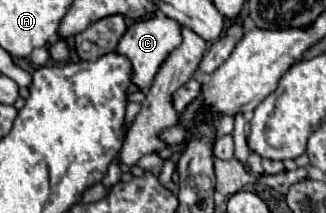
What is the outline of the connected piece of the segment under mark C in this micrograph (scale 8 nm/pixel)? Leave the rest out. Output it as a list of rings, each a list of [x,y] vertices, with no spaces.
[[[153,16],[153,18],[147,18],[143,22],[135,22],[125,32],[125,36],[121,38],[121,42],[117,46],[117,54],[123,54],[125,58],[129,58],[129,62],[131,62],[131,82],[141,92],[145,92],[151,86],[153,76],[157,74],[157,70],[163,64],[163,60],[167,58],[167,54],[171,50],[175,50],[179,46],[179,42],[181,42],[181,26],[175,20]]]

